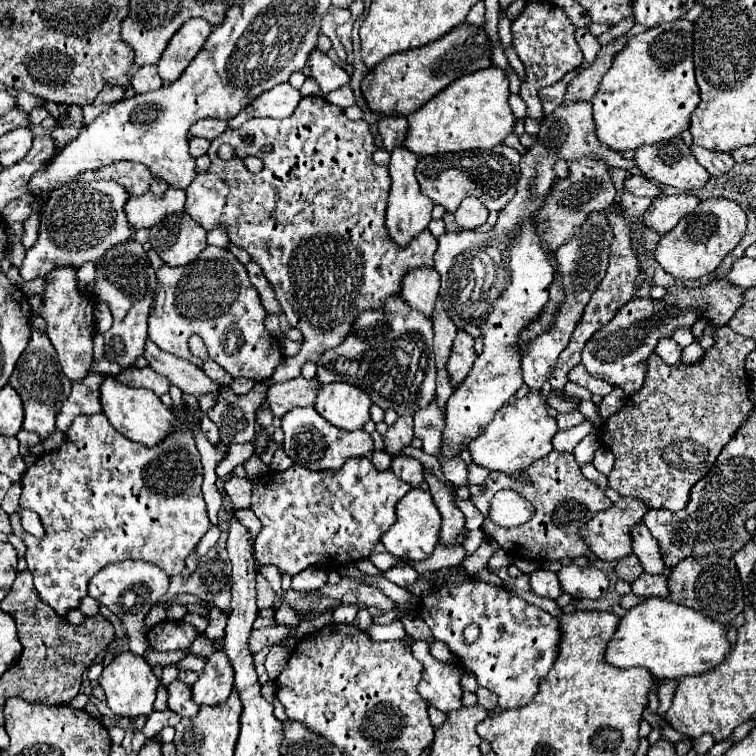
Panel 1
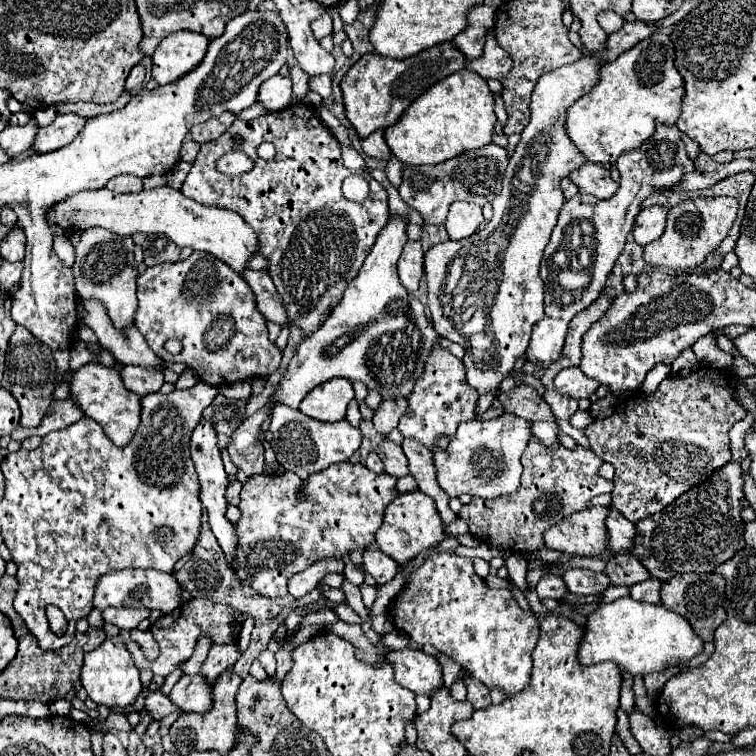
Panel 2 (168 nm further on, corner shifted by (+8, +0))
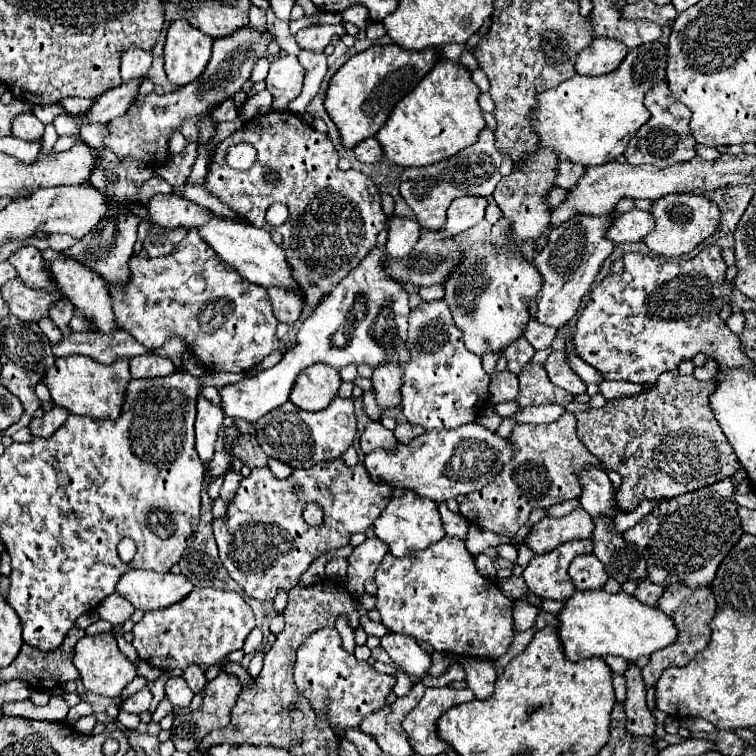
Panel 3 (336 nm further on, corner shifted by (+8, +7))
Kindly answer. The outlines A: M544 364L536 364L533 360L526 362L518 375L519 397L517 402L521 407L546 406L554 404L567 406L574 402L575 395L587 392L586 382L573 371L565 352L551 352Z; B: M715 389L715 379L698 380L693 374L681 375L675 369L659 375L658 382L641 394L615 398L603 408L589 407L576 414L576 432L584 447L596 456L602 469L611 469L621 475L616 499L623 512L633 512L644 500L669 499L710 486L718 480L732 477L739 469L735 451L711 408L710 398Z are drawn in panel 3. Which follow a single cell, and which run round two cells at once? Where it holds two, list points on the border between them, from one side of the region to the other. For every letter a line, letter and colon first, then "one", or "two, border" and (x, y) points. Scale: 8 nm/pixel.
A: two, border (544, 364), (543, 366), (550, 381), (574, 395)
B: one

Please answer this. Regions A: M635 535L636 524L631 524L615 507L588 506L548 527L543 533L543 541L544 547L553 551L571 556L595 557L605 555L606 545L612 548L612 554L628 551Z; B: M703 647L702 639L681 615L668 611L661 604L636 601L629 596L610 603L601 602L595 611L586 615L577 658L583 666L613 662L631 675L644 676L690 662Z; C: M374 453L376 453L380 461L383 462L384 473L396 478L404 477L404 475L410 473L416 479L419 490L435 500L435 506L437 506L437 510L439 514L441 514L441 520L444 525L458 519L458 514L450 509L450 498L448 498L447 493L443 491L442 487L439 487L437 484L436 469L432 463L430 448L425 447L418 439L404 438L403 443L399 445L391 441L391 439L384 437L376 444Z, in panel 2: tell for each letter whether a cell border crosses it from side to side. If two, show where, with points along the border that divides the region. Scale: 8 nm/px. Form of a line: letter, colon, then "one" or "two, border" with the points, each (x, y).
A: two, border (608, 507), (604, 518), (608, 544)
B: one
C: two, border (401, 445), (400, 447), (410, 472)

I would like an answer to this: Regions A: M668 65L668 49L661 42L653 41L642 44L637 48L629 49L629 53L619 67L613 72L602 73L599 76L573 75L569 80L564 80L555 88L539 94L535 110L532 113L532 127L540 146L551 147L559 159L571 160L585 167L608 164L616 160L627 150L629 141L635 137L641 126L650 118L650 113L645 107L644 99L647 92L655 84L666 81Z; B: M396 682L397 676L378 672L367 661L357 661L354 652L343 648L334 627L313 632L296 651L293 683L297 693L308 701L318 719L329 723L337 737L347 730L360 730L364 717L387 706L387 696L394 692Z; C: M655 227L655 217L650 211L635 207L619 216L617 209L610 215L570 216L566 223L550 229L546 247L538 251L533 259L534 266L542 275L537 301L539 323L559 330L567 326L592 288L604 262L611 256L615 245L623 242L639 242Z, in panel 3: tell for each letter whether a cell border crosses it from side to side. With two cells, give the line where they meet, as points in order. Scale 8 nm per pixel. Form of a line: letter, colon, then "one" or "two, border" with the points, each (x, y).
A: one
B: one
C: two, border (618, 215), (606, 230), (606, 236), (615, 244)

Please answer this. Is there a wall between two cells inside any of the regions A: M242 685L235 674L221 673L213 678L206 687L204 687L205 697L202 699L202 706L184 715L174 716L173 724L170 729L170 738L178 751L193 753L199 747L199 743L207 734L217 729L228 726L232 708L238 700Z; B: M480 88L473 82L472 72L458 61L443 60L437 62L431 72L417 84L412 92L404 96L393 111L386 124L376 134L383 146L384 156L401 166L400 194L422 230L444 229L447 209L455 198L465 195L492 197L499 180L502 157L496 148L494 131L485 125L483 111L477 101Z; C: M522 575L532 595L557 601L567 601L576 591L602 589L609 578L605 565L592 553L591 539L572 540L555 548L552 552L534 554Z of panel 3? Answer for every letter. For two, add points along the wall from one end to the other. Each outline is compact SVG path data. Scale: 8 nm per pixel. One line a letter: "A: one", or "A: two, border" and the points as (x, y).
A: one
B: two, border (485, 126), (473, 143), (457, 153), (435, 163), (403, 169)
C: two, border (591, 553), (580, 553), (568, 565), (567, 573), (576, 590)

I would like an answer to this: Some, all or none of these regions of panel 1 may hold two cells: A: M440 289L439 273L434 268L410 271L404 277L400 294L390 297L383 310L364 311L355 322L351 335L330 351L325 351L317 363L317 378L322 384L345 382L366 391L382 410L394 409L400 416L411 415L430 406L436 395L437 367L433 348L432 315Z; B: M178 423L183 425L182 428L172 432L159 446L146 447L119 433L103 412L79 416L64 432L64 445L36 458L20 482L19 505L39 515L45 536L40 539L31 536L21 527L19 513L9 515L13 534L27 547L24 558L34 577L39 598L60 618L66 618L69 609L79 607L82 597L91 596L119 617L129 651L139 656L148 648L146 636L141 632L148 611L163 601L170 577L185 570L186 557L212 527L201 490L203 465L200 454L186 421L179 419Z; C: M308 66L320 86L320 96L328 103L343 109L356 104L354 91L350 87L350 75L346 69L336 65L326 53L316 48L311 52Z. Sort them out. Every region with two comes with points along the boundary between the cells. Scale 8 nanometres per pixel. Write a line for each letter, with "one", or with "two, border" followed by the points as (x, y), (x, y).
A: two, border (400, 294), (399, 296), (411, 309), (431, 318)
B: two, border (169, 578), (158, 566), (146, 560), (116, 560), (103, 566), (88, 581), (88, 595)
C: two, border (349, 84), (330, 90), (325, 97)

